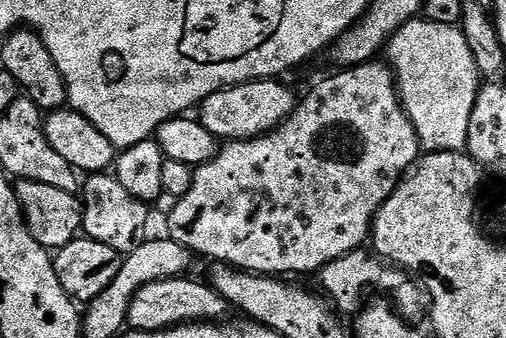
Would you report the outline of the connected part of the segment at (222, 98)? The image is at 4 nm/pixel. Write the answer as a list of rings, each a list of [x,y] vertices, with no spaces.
[[[276,78],[251,80],[249,84],[235,84],[233,88],[223,88],[210,94],[198,106],[200,124],[206,126],[206,130],[210,130],[210,134],[214,134],[220,142],[253,140],[256,136],[274,131],[292,115],[298,103],[298,96],[280,82]]]

